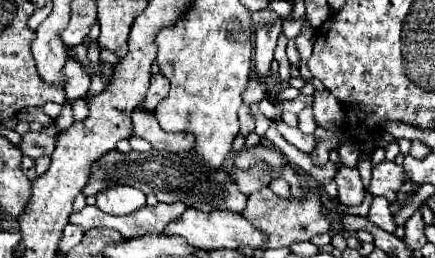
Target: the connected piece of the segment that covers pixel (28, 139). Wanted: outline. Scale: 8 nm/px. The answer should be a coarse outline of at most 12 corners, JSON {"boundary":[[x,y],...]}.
{"boundary":[[44,126],[20,140],[20,152],[30,158],[50,156],[60,128]]}

